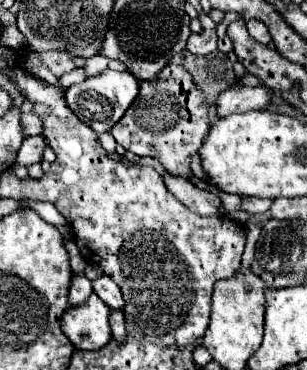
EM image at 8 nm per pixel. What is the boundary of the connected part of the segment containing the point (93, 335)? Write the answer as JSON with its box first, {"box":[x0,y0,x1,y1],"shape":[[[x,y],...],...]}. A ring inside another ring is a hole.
{"box":[61,294,111,350],"shape":[[[91,294],[87,302],[65,310],[61,330],[77,350],[99,350],[111,340],[109,312],[111,308]]]}

